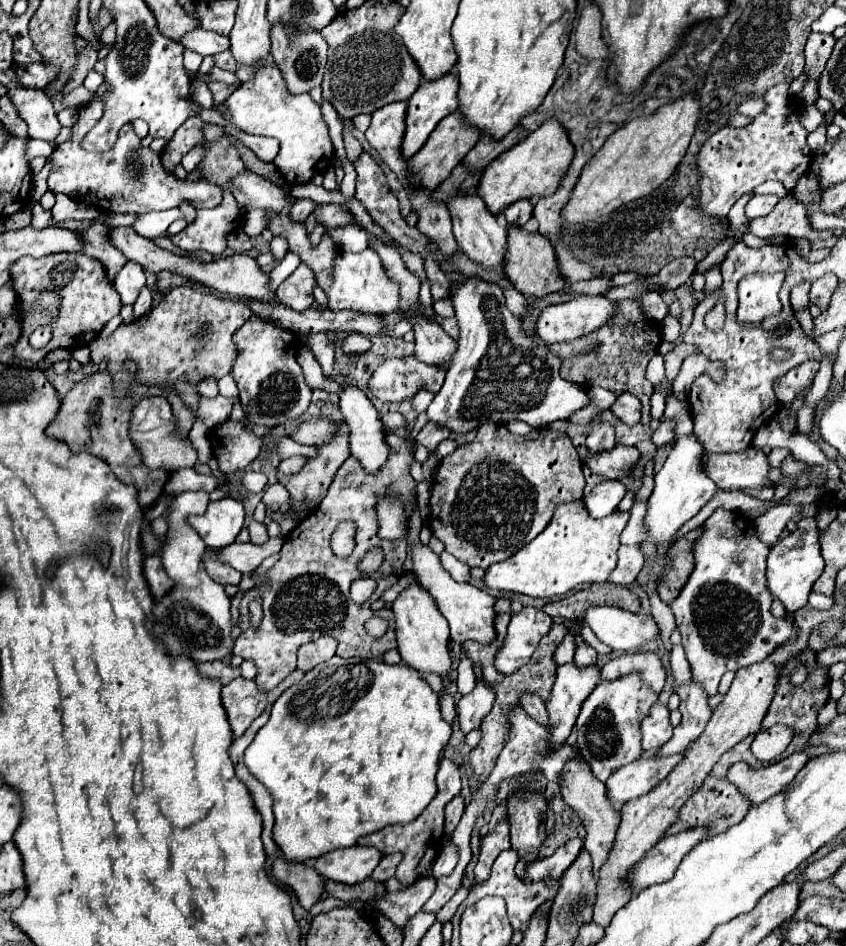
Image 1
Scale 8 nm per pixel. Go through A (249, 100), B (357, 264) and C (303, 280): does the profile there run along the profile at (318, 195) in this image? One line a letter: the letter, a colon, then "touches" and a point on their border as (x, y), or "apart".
A: touches (302, 183)
B: apart
C: apart

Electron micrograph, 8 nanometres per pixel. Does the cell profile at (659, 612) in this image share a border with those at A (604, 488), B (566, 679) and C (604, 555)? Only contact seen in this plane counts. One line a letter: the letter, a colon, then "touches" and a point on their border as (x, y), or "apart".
A: apart
B: apart
C: apart

